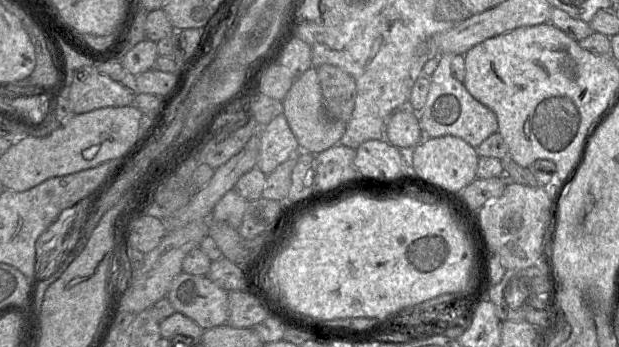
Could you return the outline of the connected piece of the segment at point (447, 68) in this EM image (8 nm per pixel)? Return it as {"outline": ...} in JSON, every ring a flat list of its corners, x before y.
{"outline":[[439,54,439,65,431,76,431,86,427,101,419,115,424,137,452,135,460,137,474,148,499,131,496,114,473,97,464,85,451,72,451,63,456,54]]}

